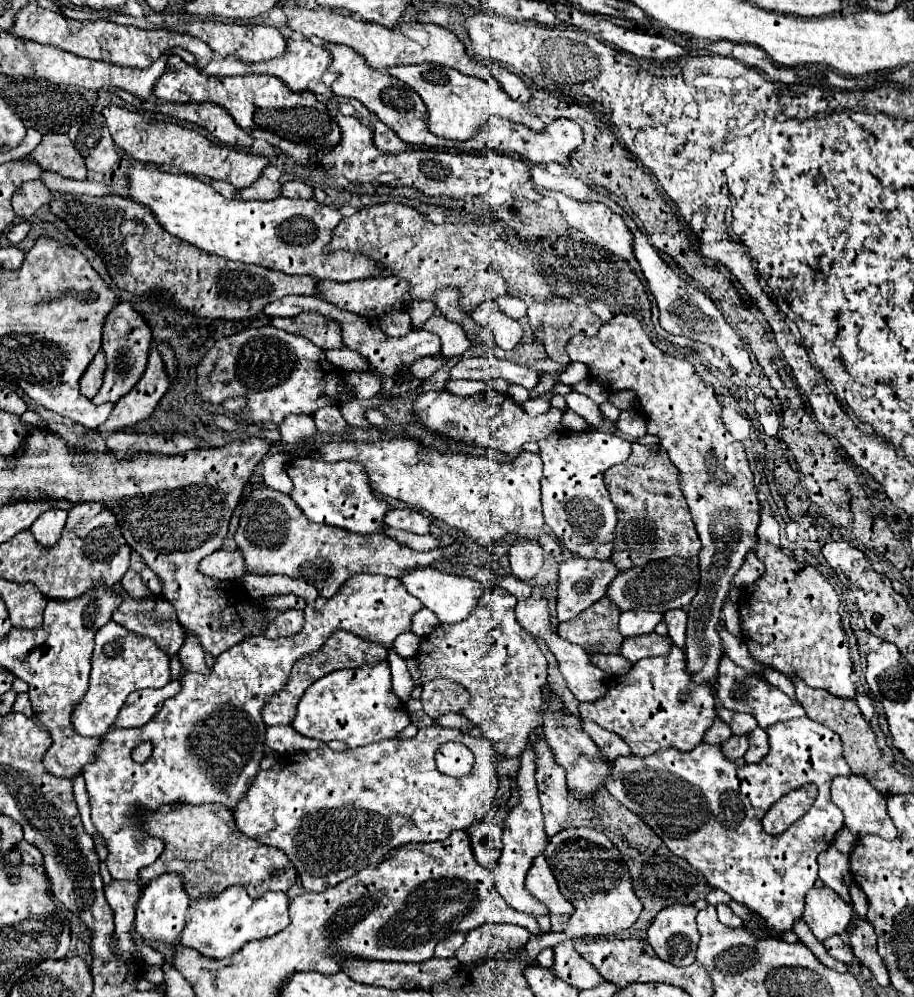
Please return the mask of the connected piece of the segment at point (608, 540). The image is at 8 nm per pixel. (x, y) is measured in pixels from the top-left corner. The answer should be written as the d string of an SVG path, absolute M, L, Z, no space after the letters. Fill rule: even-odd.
M560 429L538 441L540 457L544 463L542 473L542 507L544 521L558 537L560 545L576 557L584 559L610 559L612 555L612 531L616 527L616 509L608 497L604 485L604 471L616 463L624 463L630 457L630 441L592 431L568 431Z

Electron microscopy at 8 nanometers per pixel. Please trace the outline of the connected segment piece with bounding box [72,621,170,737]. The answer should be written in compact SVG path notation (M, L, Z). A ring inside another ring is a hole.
M108 621L98 629L94 637L94 653L92 653L92 671L90 671L90 689L84 701L74 709L72 723L80 735L92 737L106 733L124 703L124 699L144 687L164 687L170 681L170 657L152 643L150 637L140 637L130 633L122 625Z

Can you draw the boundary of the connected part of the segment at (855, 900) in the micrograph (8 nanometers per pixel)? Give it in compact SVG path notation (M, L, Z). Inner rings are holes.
M850 883L848 885L848 891L850 891L850 899L852 899L852 905L856 909L856 913L860 917L866 917L866 911L868 911L868 905L866 905L866 897L864 897L864 891L856 885L856 883Z

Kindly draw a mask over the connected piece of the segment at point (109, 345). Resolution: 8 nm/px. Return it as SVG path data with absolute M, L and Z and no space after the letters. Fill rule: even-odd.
M118 303L112 313L106 319L104 335L102 335L102 349L106 355L106 373L104 383L100 391L94 395L96 405L100 403L116 403L120 397L130 393L130 389L140 381L146 361L148 361L148 349L152 343L152 331L146 323L146 319L132 307L132 303Z

